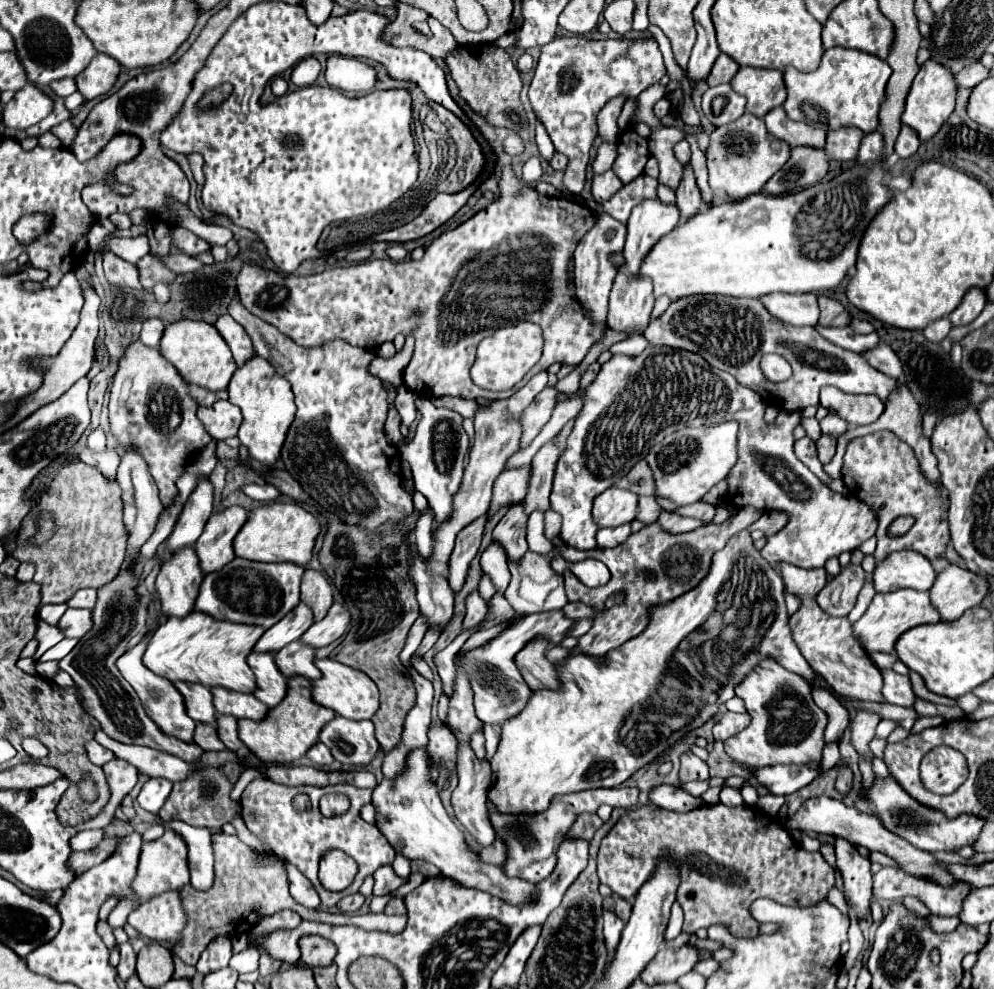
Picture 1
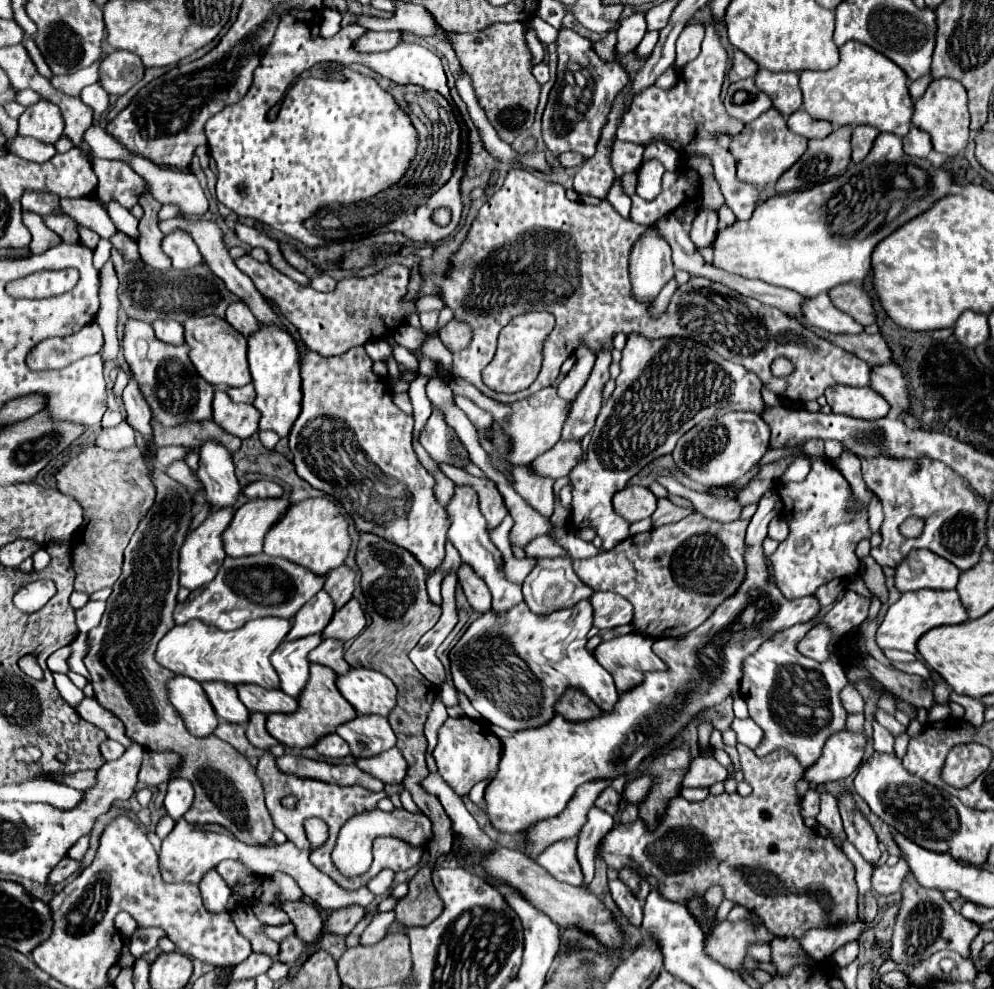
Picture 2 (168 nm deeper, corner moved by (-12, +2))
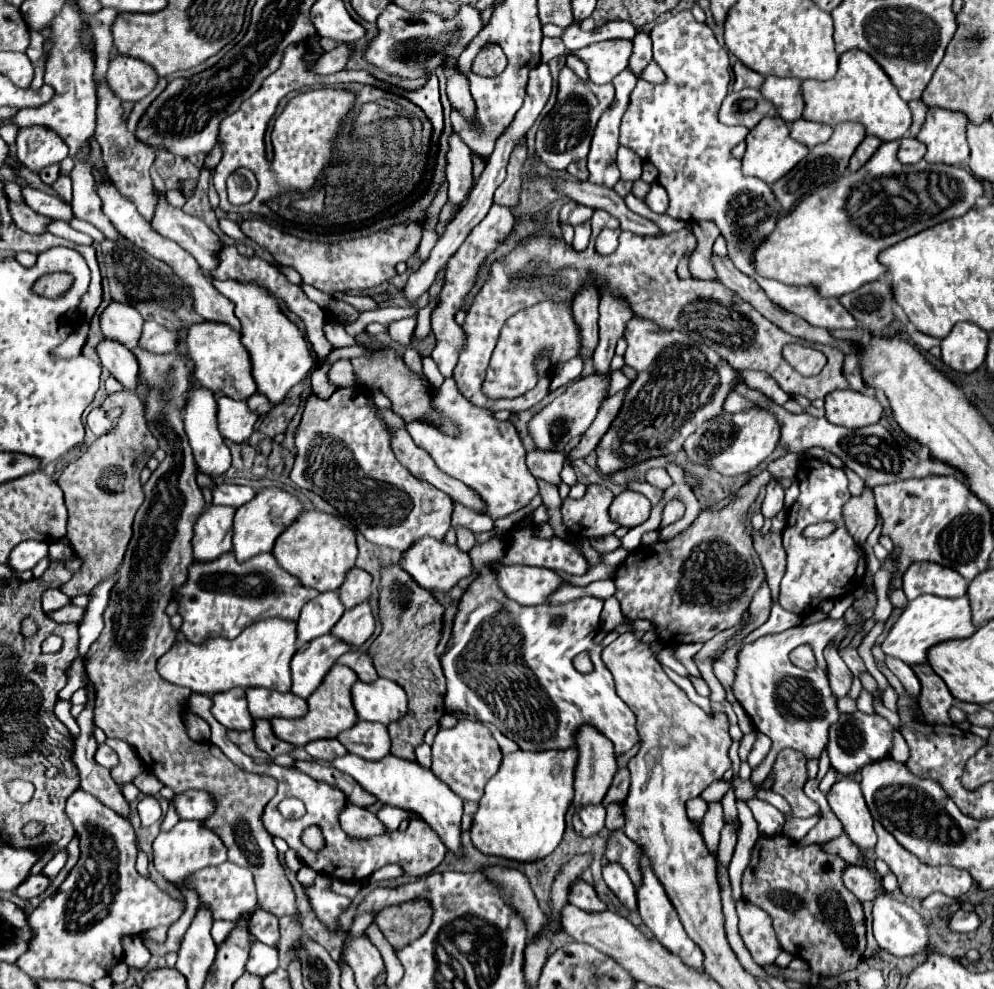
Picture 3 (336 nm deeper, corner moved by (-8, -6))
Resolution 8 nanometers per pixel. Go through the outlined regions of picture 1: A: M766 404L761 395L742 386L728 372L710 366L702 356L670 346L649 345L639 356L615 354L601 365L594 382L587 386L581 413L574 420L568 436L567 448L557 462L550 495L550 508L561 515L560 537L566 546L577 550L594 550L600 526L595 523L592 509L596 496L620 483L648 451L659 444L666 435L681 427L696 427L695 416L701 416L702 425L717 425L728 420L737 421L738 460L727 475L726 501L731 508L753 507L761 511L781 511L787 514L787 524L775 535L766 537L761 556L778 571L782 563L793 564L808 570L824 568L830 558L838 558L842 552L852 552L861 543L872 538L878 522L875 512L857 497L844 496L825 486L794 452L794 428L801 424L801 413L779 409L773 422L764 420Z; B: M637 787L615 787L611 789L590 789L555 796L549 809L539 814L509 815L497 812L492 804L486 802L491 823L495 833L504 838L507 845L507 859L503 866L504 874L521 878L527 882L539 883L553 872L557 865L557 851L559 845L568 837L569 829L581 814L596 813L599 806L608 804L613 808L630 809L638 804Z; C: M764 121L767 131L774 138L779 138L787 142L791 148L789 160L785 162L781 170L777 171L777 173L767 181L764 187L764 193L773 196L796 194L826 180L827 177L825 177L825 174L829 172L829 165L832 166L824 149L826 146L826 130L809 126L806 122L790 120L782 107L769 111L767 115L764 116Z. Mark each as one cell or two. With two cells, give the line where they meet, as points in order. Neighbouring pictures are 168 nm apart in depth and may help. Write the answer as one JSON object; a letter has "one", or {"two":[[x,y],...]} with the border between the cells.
{"A":"one","B":"one","C":{"two":[[823,147],[796,145],[791,148]]}}

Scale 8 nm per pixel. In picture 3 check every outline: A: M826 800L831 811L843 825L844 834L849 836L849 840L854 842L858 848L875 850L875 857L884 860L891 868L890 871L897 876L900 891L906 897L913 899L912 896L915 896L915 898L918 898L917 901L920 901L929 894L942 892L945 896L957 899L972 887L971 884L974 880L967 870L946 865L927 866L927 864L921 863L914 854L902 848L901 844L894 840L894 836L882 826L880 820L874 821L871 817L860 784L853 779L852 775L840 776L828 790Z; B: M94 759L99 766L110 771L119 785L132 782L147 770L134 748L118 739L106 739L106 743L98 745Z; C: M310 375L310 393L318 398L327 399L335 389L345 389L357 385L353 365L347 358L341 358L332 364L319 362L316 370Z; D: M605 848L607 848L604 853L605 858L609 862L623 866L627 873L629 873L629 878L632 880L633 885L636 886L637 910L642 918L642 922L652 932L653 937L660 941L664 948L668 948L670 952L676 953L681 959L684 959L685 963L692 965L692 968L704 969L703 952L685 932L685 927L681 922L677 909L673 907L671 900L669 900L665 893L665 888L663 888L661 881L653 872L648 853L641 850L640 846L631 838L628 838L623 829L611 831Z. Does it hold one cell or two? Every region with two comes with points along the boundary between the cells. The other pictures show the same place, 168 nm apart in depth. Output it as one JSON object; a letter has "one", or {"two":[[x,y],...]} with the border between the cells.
{"A":{"two":[[874,821],[873,830],[877,839],[874,848]]},"B":{"two":[[105,743],[114,751],[118,759],[118,762],[109,770]]},"C":{"two":[[330,364],[327,371],[327,380],[336,388]]},"D":{"two":[[641,850],[637,857],[637,867],[641,876],[637,887]]}}

